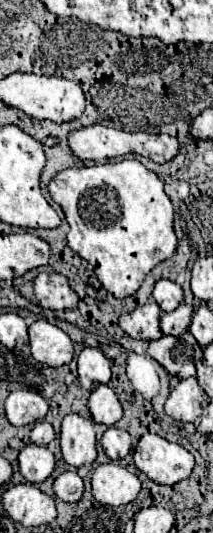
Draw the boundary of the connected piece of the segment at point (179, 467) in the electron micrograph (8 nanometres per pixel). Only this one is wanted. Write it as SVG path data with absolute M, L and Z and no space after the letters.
M157 434L141 436L139 444L135 446L133 460L137 470L157 484L177 484L189 478L195 466L193 454Z

